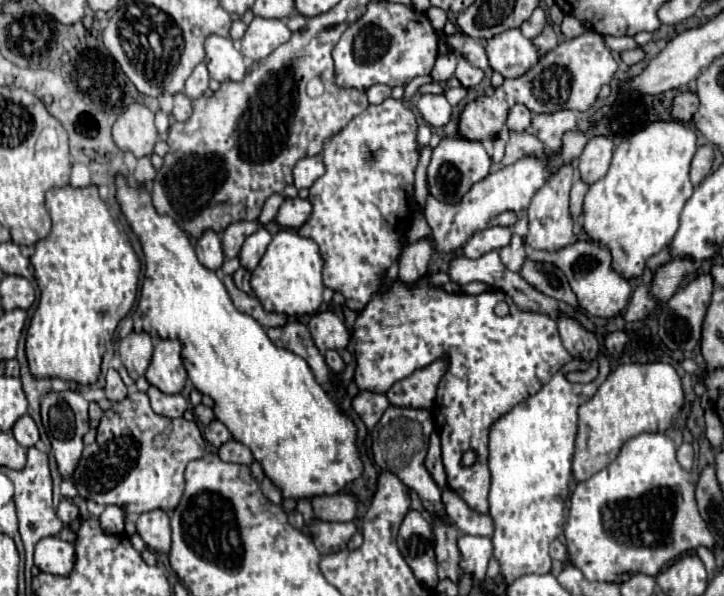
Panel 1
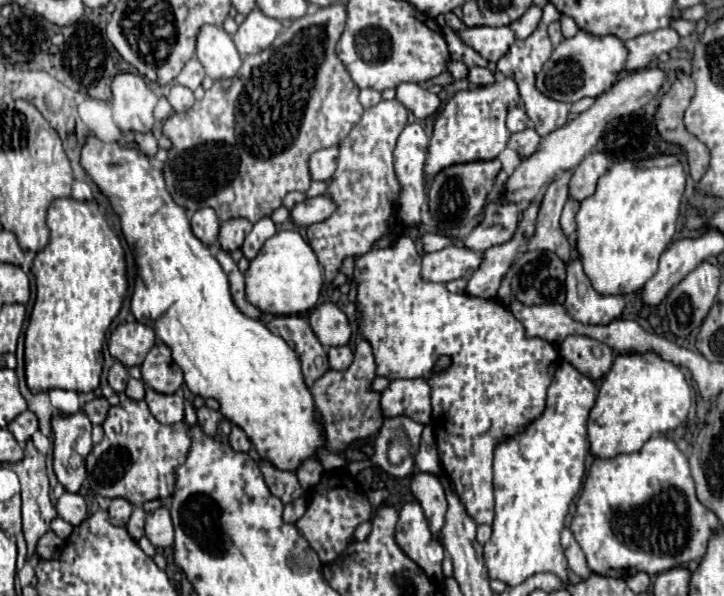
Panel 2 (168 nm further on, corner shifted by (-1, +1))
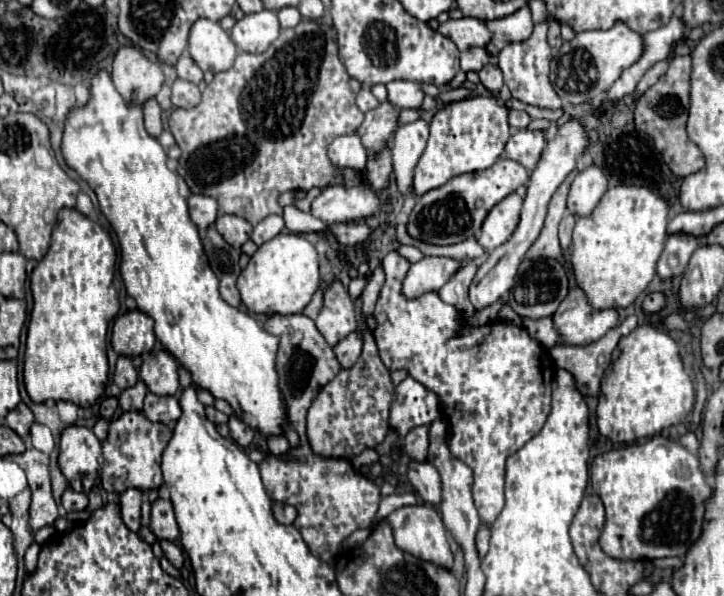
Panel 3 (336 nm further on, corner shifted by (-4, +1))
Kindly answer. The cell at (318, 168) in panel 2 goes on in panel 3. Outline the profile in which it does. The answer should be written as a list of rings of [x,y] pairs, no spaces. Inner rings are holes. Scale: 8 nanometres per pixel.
[[[353,133],[353,135],[343,135],[343,137],[337,137],[331,147],[329,147],[329,153],[327,153],[329,161],[337,167],[337,169],[343,169],[343,167],[351,167],[351,169],[365,169],[365,163],[367,163],[367,151],[363,149],[361,145],[361,139]]]

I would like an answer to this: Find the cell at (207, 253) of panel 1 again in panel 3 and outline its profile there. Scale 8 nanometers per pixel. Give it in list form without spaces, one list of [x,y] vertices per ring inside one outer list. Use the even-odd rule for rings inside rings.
[[[191,195],[187,203],[189,203],[191,219],[199,229],[207,229],[215,223],[215,219],[217,219],[215,199],[203,199],[203,195]]]

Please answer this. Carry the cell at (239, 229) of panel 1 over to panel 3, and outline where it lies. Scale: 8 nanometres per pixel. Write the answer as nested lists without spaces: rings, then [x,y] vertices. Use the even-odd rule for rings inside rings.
[[[237,215],[217,217],[215,227],[217,227],[217,231],[223,235],[223,239],[225,239],[231,247],[235,247],[235,249],[239,249],[245,241],[249,241],[251,231],[253,231],[253,227],[251,227],[245,219],[239,219]]]

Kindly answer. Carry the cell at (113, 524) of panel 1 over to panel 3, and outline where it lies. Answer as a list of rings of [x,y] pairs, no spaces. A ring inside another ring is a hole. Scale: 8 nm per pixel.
[[[127,489],[119,495],[119,507],[121,507],[121,517],[123,523],[131,529],[137,531],[139,529],[139,517],[141,517],[141,491],[135,489]]]

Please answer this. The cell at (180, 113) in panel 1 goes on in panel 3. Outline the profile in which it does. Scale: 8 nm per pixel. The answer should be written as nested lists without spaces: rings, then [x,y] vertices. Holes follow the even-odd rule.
[[[177,79],[173,83],[171,103],[175,107],[191,109],[191,107],[195,107],[195,103],[199,103],[199,99],[201,99],[201,93],[199,93],[199,87],[195,83],[189,83],[189,81],[183,81],[183,79]]]

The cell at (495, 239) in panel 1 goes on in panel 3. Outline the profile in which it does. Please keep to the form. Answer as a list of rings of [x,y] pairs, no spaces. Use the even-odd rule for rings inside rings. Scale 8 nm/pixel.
[[[511,193],[487,213],[481,233],[477,237],[477,243],[487,253],[493,251],[495,247],[503,245],[511,237],[511,233],[515,231],[515,227],[519,223],[521,207],[523,207],[523,197],[519,193]]]

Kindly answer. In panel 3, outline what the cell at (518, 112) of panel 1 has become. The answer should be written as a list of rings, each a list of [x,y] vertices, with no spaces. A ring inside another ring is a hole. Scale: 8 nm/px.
[[[509,109],[509,125],[513,129],[527,129],[531,117],[525,111],[517,111],[517,109]]]

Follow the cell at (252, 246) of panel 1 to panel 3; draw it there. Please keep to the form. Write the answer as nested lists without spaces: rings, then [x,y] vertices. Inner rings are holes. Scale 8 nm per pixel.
[[[269,215],[265,217],[255,229],[253,229],[253,235],[251,235],[251,241],[259,247],[263,245],[265,241],[277,237],[281,231],[283,231],[285,223],[283,223],[283,217],[281,215]]]

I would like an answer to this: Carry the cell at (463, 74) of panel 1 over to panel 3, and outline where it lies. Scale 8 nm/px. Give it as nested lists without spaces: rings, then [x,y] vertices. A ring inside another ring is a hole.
[[[487,63],[487,65],[479,71],[479,79],[481,79],[481,83],[483,83],[491,93],[499,93],[501,87],[503,87],[503,75],[501,75],[501,71],[499,71],[497,65]]]

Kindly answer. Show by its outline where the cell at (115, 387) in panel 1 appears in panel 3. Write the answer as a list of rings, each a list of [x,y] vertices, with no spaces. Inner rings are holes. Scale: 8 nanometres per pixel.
[[[119,357],[117,359],[113,381],[119,389],[127,389],[127,387],[133,387],[137,383],[137,371],[135,371],[129,357]]]

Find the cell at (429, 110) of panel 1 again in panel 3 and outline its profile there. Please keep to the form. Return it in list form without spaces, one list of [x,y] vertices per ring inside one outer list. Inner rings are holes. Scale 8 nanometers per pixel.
[[[391,81],[387,85],[389,101],[399,109],[421,109],[423,105],[423,89],[415,81]]]

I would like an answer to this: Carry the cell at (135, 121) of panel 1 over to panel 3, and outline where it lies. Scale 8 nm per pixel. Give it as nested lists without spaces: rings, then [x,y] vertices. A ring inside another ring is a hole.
[[[123,47],[115,55],[111,79],[125,103],[145,105],[159,93],[163,85],[163,71],[139,49]]]

